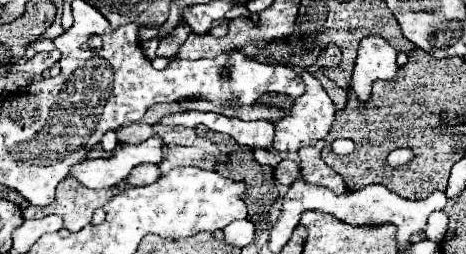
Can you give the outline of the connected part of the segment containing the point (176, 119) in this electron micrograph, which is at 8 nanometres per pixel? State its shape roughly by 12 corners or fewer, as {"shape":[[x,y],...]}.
{"shape":[[201,111],[165,115],[167,127],[205,125],[251,149],[271,149],[271,121]]}

